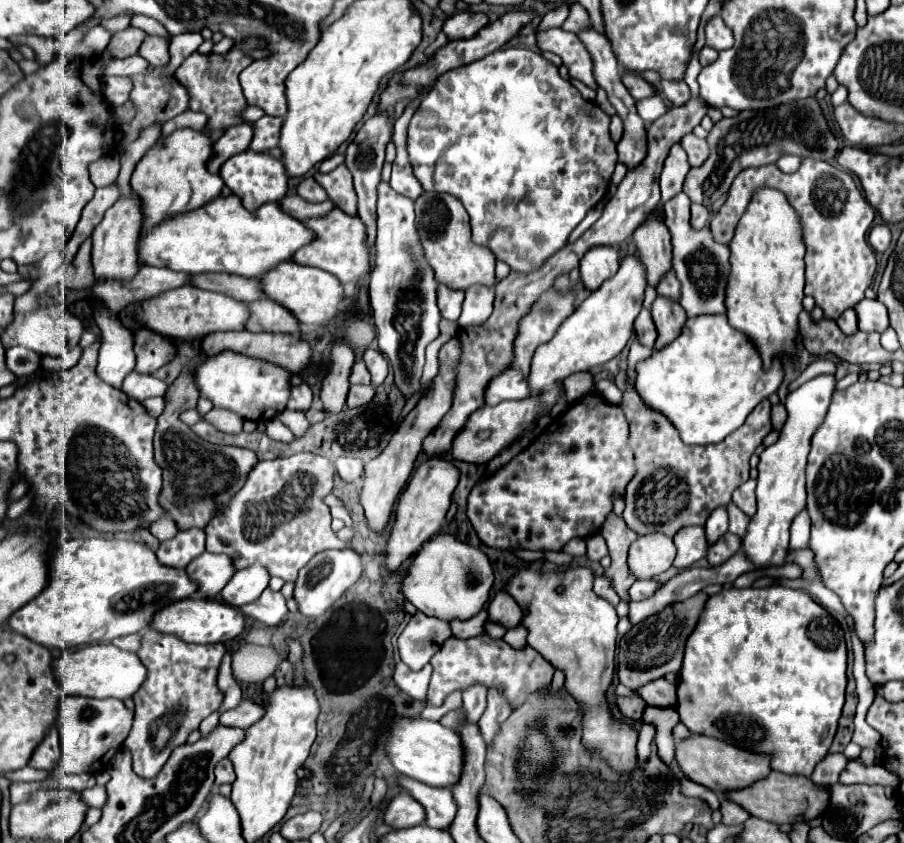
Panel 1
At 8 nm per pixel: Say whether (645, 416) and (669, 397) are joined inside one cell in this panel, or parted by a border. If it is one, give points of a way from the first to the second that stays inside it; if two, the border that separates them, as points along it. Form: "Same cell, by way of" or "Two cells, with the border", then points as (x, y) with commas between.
Two cells, with the border (637, 373), (635, 386), (642, 399), (650, 407), (667, 415), (668, 419), (674, 424), (674, 427), (680, 432), (680, 437), (682, 438)

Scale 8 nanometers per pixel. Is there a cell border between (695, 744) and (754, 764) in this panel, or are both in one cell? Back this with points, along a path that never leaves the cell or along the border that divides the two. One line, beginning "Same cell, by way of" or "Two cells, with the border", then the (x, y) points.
Same cell, by way of (752, 766)

